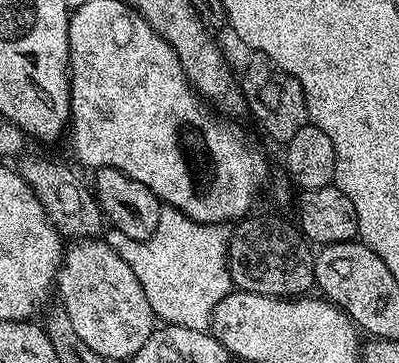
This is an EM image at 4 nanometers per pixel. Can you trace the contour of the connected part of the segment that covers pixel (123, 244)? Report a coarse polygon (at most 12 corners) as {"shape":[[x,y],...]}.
{"shape":[[163,207],[152,238],[110,228],[155,317],[207,331],[232,291],[228,232]]}

